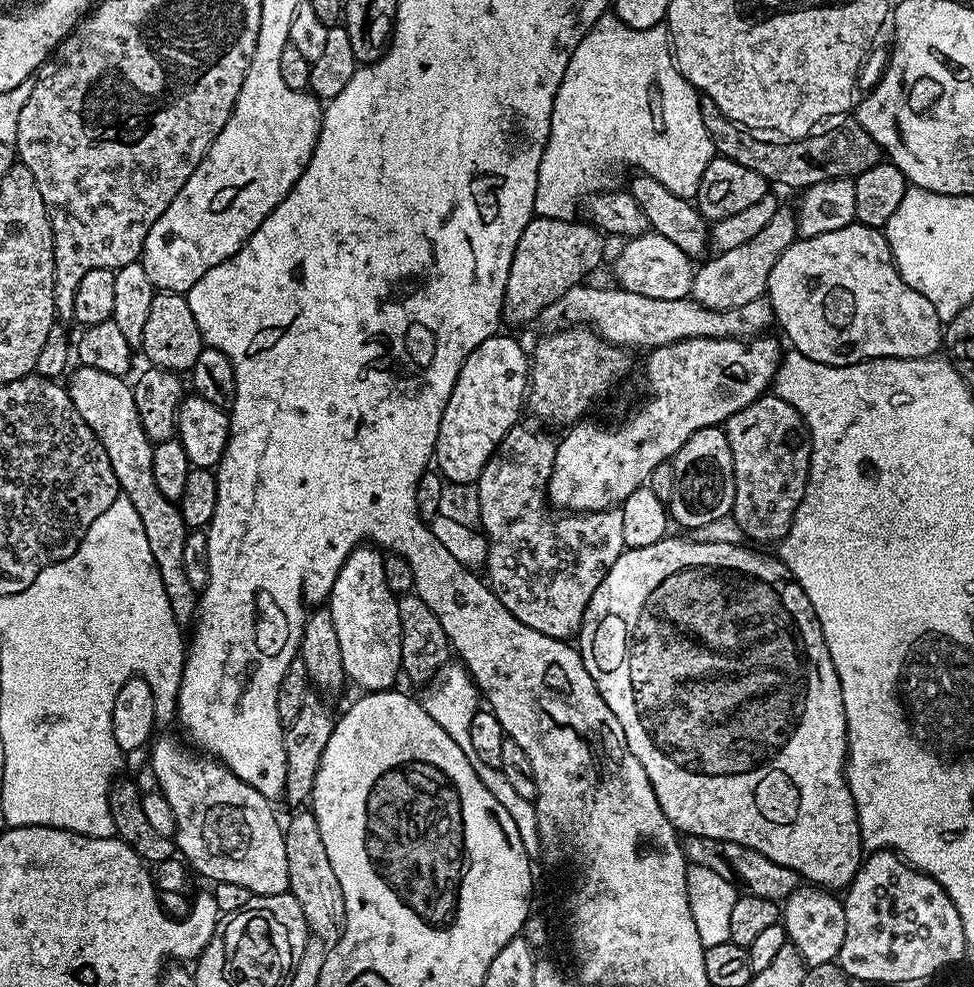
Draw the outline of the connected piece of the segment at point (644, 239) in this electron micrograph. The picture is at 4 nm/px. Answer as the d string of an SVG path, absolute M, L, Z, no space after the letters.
M654 231L643 232L641 236L631 237L628 244L616 256L616 280L619 287L634 294L646 294L646 298L674 298L686 300L692 295L694 275L693 257L687 256L670 238Z

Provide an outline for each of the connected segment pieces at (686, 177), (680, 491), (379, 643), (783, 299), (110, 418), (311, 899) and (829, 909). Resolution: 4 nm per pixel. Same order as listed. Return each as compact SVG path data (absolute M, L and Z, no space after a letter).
M605 14L605 16L592 27L586 34L586 38L582 38L582 42L578 42L578 46L574 50L574 54L570 54L570 62L566 66L566 74L562 74L562 86L558 86L558 94L554 98L554 110L552 111L552 117L550 118L550 134L548 135L548 141L546 142L546 150L542 154L542 162L538 166L538 190L536 191L536 215L545 216L546 218L558 218L559 220L570 220L577 215L576 203L587 197L589 194L595 194L605 187L604 184L608 180L608 171L611 170L612 164L633 164L636 170L639 170L643 175L654 178L658 182L662 182L662 186L666 186L666 190L670 190L674 194L683 196L685 198L692 198L696 195L696 185L699 184L702 174L706 170L706 166L712 160L714 155L714 149L712 147L712 139L710 134L706 134L706 126L702 122L702 110L700 109L700 101L702 97L697 92L695 86L690 83L685 76L680 72L679 68L676 67L676 58L672 50L670 43L670 37L668 35L667 27L661 26L658 28L651 28L650 30L634 30L630 26L623 24L615 14Z
M723 427L703 428L690 434L670 463L674 470L674 494L666 507L675 523L677 520L685 530L691 530L731 513L734 502L734 462L728 434Z
M358 546L349 554L334 578L326 606L332 611L334 630L338 630L345 677L364 692L389 691L402 676L402 622L398 622L397 593L386 586L384 556L375 547Z
M853 222L850 226L842 226L842 230L830 230L830 234L818 234L818 238L796 239L787 250L774 262L774 270L770 270L766 299L772 304L772 315L775 323L780 324L782 331L788 335L788 340L795 351L806 354L814 362L822 362L826 366L846 366L857 364L863 360L873 360L879 356L934 356L941 351L944 344L944 328L942 317L938 310L934 310L929 300L922 298L918 290L914 290L902 278L902 274L896 269L896 262L892 259L892 251L888 245L888 237L881 229L871 228L859 222Z
M85 364L74 368L66 380L70 402L74 402L74 410L82 414L82 422L86 422L98 442L102 442L102 450L106 450L106 458L110 458L110 467L114 469L114 478L118 478L121 493L130 506L134 506L134 514L138 514L138 522L142 522L142 530L146 530L146 542L150 542L150 554L154 554L154 562L158 566L166 598L170 598L170 610L177 624L191 625L196 618L198 589L186 578L182 564L182 550L190 530L184 525L179 507L173 501L162 498L154 483L154 445L146 438L142 422L138 422L138 406L134 406L132 384L123 376L106 374Z
M300 810L289 824L283 825L286 842L286 866L288 867L288 886L294 898L298 898L298 906L302 906L302 914L308 923L308 931L317 940L331 946L343 934L346 926L346 902L342 898L342 886L338 886L338 877L334 874L334 866L330 866L330 858L326 855L326 846L322 843L322 830L318 830L316 815L311 810Z
M819 886L798 887L783 901L782 923L805 965L830 964L839 957L846 938L846 910L839 895Z

